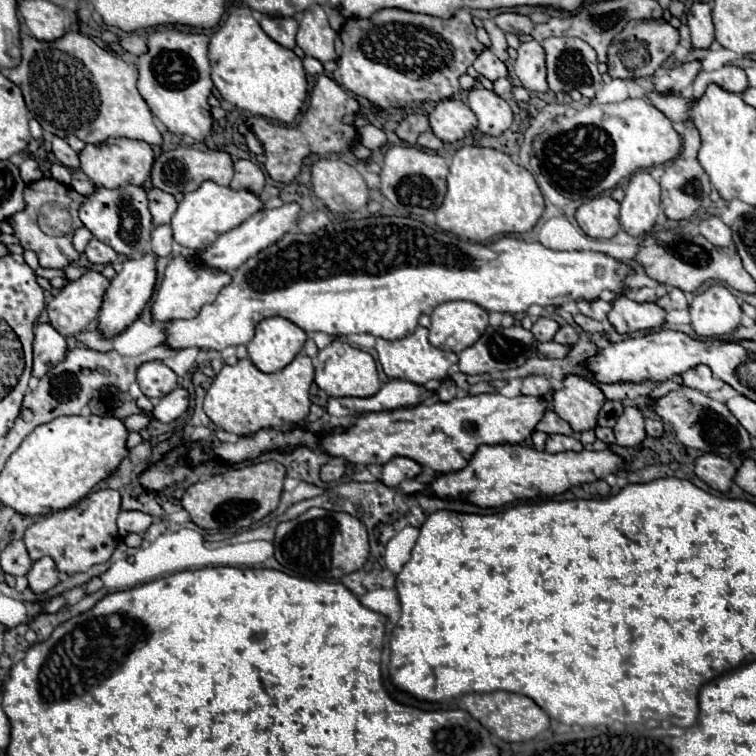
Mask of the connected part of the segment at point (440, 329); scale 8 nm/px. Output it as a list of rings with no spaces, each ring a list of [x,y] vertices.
[[[444,302],[430,318],[430,344],[456,354],[472,346],[488,326],[488,312],[474,302]]]

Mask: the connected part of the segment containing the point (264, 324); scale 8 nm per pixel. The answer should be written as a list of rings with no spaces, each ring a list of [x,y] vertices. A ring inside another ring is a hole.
[[[270,316],[256,326],[256,334],[250,340],[248,356],[252,364],[262,372],[278,372],[294,360],[302,350],[306,332],[286,318]]]

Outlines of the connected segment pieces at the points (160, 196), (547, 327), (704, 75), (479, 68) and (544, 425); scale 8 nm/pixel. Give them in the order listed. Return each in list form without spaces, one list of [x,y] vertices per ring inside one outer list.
[[[150,188],[148,190],[148,200],[150,200],[150,214],[152,214],[152,222],[158,224],[168,224],[170,218],[174,216],[178,202],[172,194],[160,190],[160,188]]]
[[[540,318],[534,326],[532,326],[532,332],[534,336],[540,340],[540,342],[548,342],[554,338],[554,334],[558,332],[558,322],[552,320],[552,318]]]
[[[728,64],[728,66],[722,66],[722,68],[718,68],[718,70],[712,70],[712,72],[700,72],[700,74],[696,76],[696,82],[692,84],[694,94],[702,94],[702,92],[704,92],[704,86],[708,86],[708,84],[712,84],[712,82],[716,82],[716,84],[720,84],[720,86],[724,86],[726,90],[736,92],[736,94],[738,94],[738,92],[744,92],[744,90],[748,88],[746,72],[744,72],[742,68],[738,68],[738,66]]]
[[[484,48],[478,58],[474,60],[474,70],[482,76],[486,76],[488,80],[496,80],[508,74],[508,68],[494,56],[494,52],[490,48]]]
[[[546,410],[542,420],[538,422],[536,430],[546,432],[546,434],[574,434],[574,430],[570,428],[568,422],[564,422],[554,410]]]

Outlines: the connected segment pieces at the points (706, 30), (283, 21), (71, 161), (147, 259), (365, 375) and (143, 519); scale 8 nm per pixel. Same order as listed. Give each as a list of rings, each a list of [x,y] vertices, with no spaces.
[[[694,2],[688,20],[686,20],[692,36],[692,44],[696,48],[708,48],[714,40],[714,24],[712,24],[712,8],[708,2]]]
[[[262,14],[260,26],[278,44],[282,44],[286,48],[294,48],[294,44],[296,44],[294,38],[296,38],[296,30],[298,30],[298,22],[294,18],[290,18],[290,16]]]
[[[58,136],[52,138],[52,154],[56,156],[58,162],[62,162],[64,166],[68,166],[72,170],[76,170],[80,166],[78,154],[68,146],[68,142],[64,138],[58,138]]]
[[[144,254],[142,258],[136,258],[136,260],[128,258],[104,294],[104,302],[98,314],[98,330],[110,338],[122,332],[126,326],[130,326],[140,316],[142,308],[150,302],[154,294],[154,286],[156,286],[156,256]]]
[[[334,340],[330,346],[320,350],[317,356],[312,359],[315,370],[315,383],[330,396],[330,398],[340,398],[340,396],[356,396],[356,398],[368,398],[374,396],[380,388],[380,378],[376,372],[374,358],[358,348],[352,348],[346,342]]]
[[[122,510],[118,516],[118,532],[122,538],[126,538],[126,534],[130,534],[130,532],[144,534],[152,522],[154,522],[154,518],[150,514],[136,512],[136,510],[132,510],[132,512]]]

